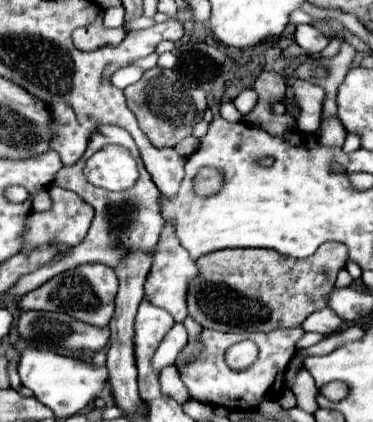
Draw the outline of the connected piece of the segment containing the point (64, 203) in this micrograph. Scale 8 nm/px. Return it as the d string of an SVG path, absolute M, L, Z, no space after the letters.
M50 187L52 195L52 207L48 211L36 213L32 211L30 217L26 217L26 237L22 237L22 249L20 251L30 251L42 245L58 245L58 247L74 247L78 245L94 219L94 207L88 205L82 197L78 197L74 191L66 191L60 187Z

